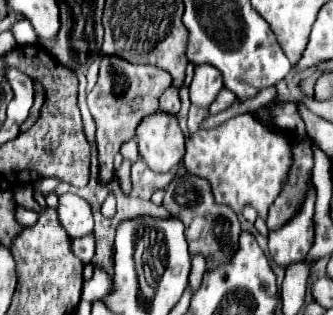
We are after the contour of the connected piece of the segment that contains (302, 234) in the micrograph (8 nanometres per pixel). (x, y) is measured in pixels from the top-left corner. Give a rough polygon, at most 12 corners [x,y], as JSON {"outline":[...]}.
{"outline":[[316,191],[300,213],[268,237],[270,259],[282,269],[300,263],[314,243]]}

